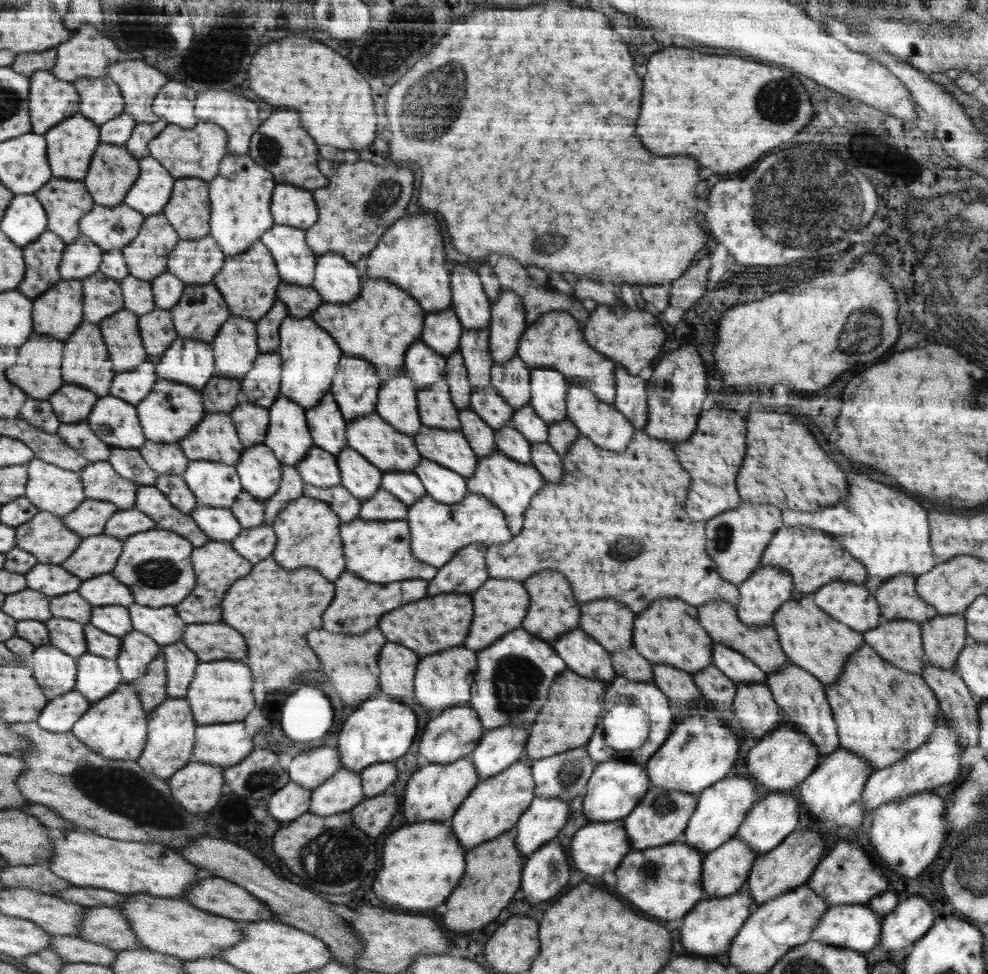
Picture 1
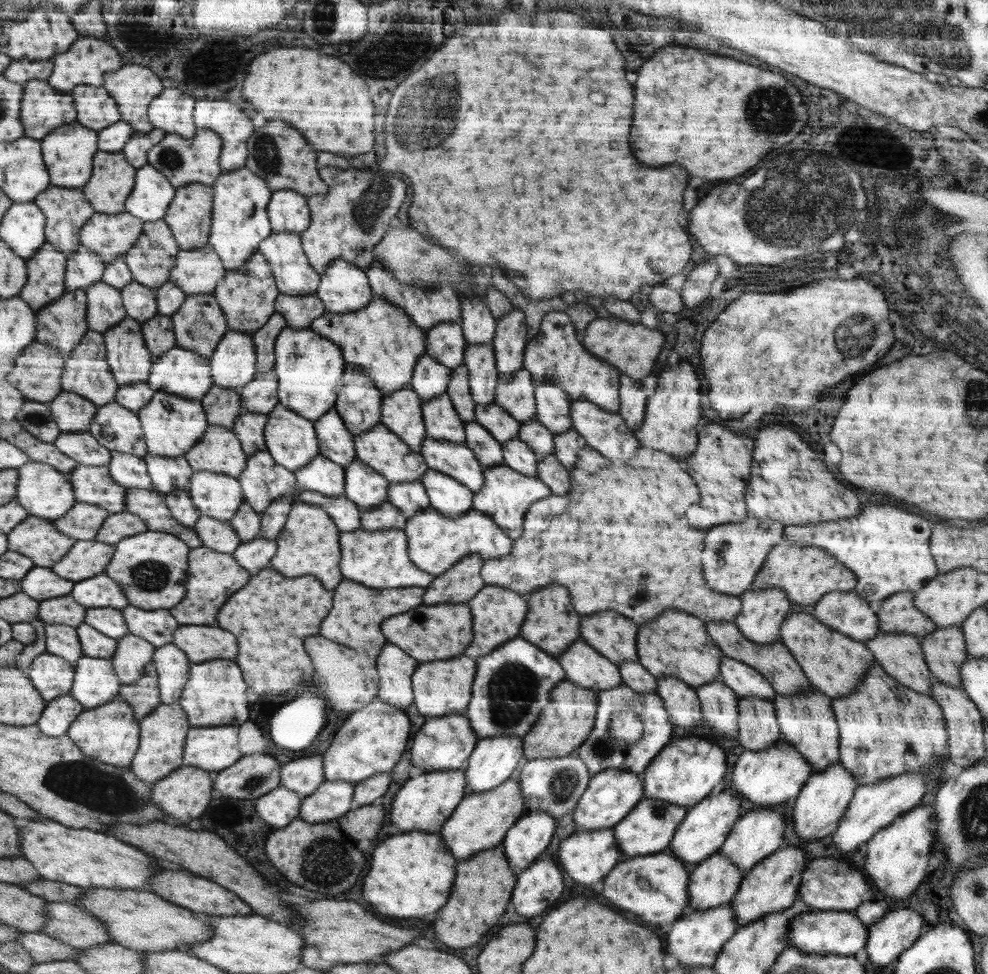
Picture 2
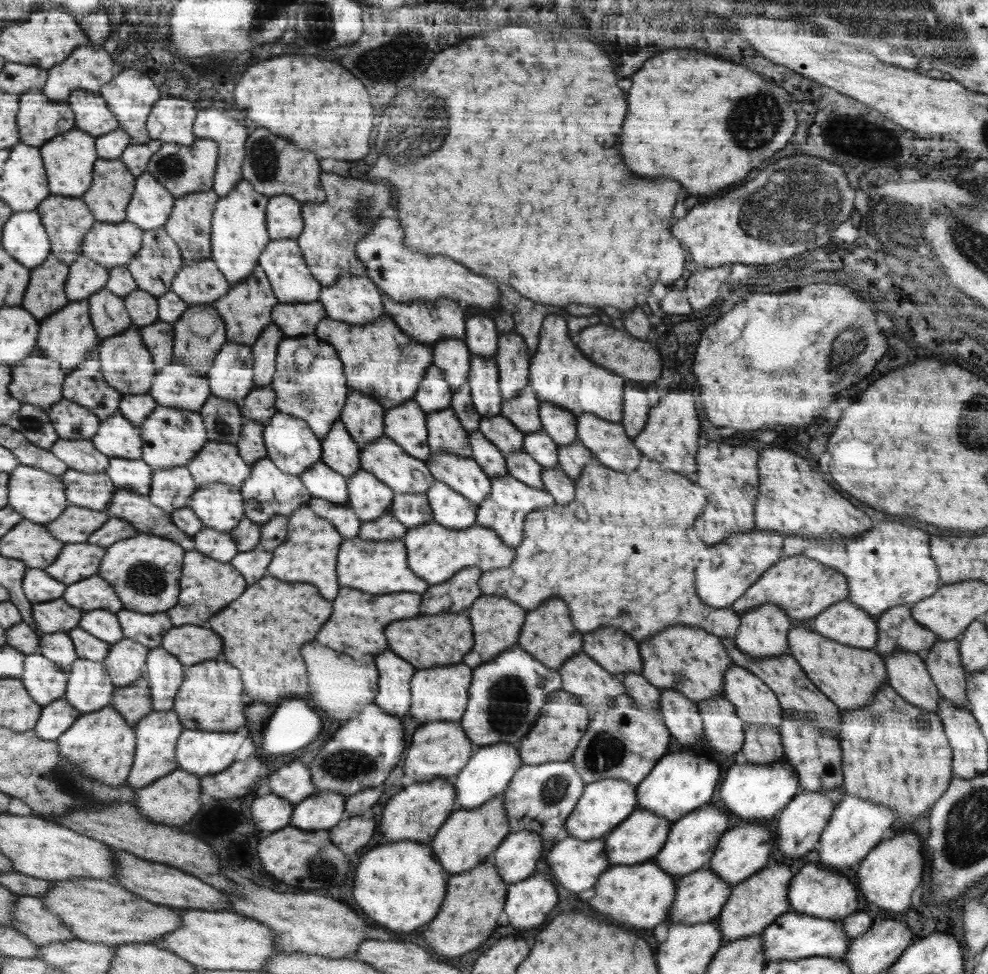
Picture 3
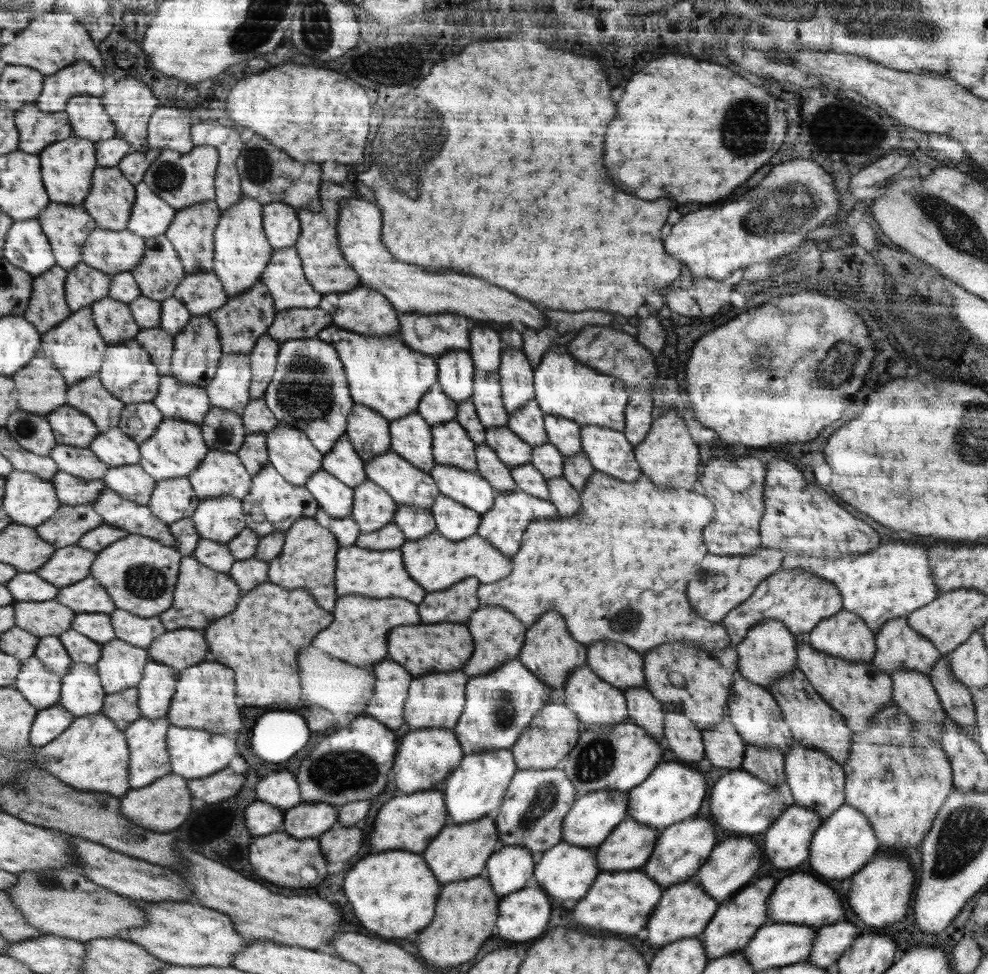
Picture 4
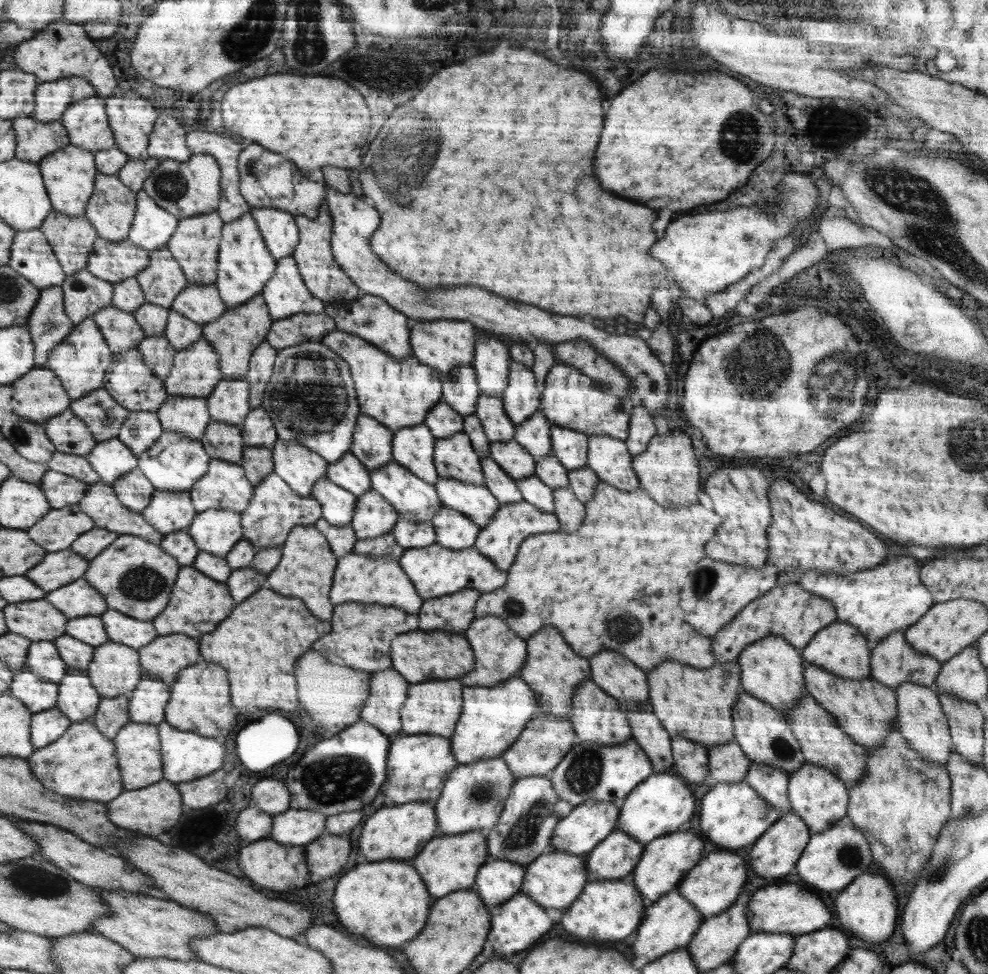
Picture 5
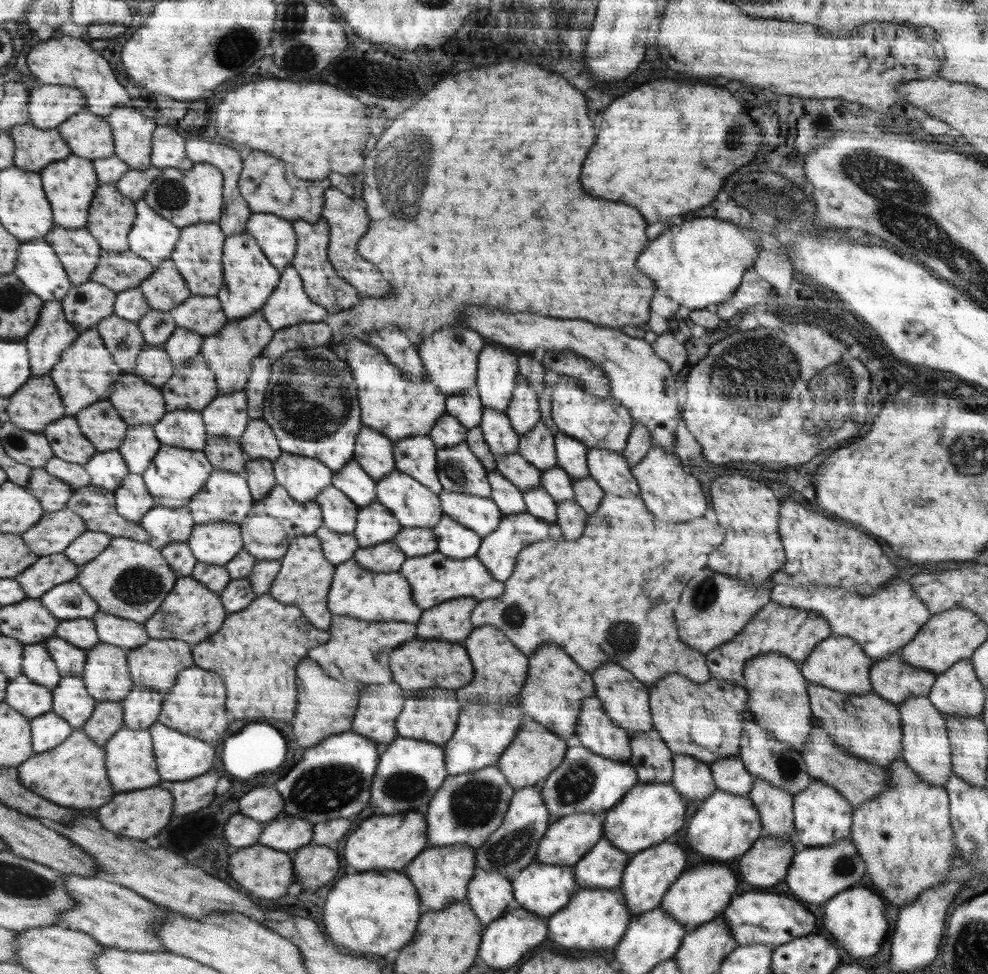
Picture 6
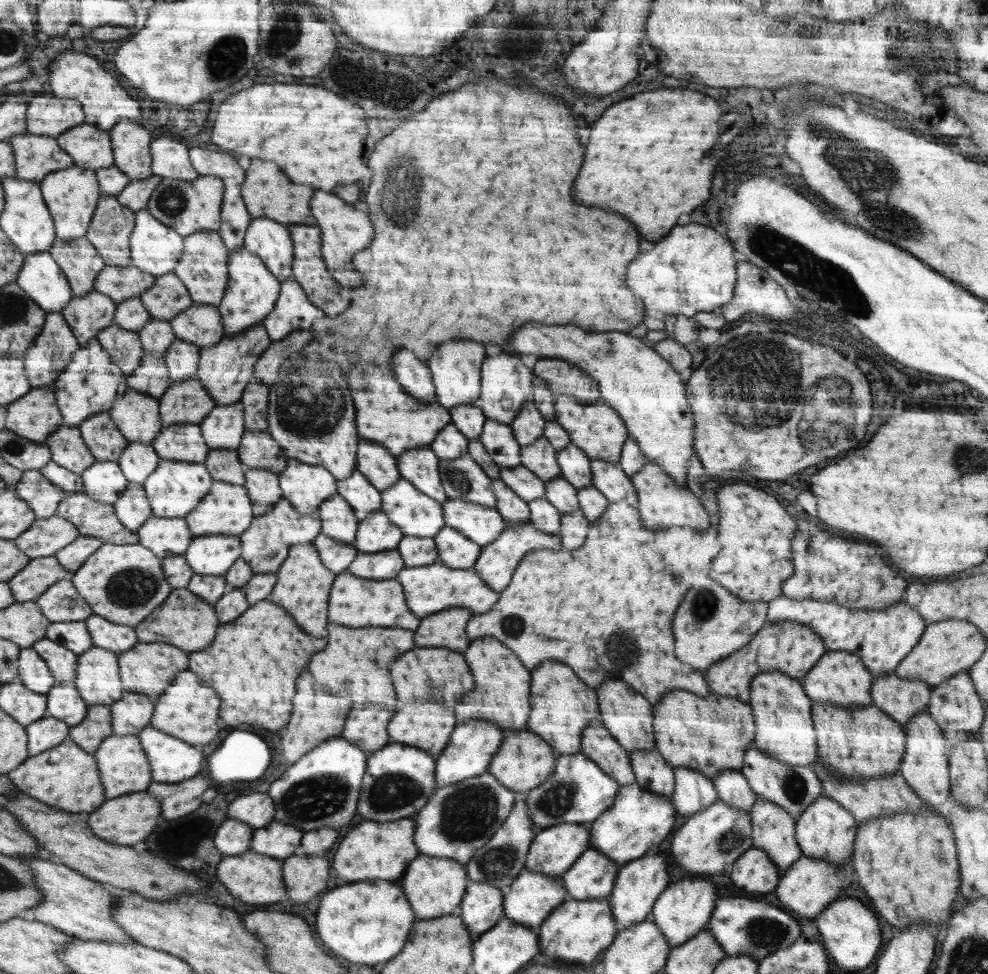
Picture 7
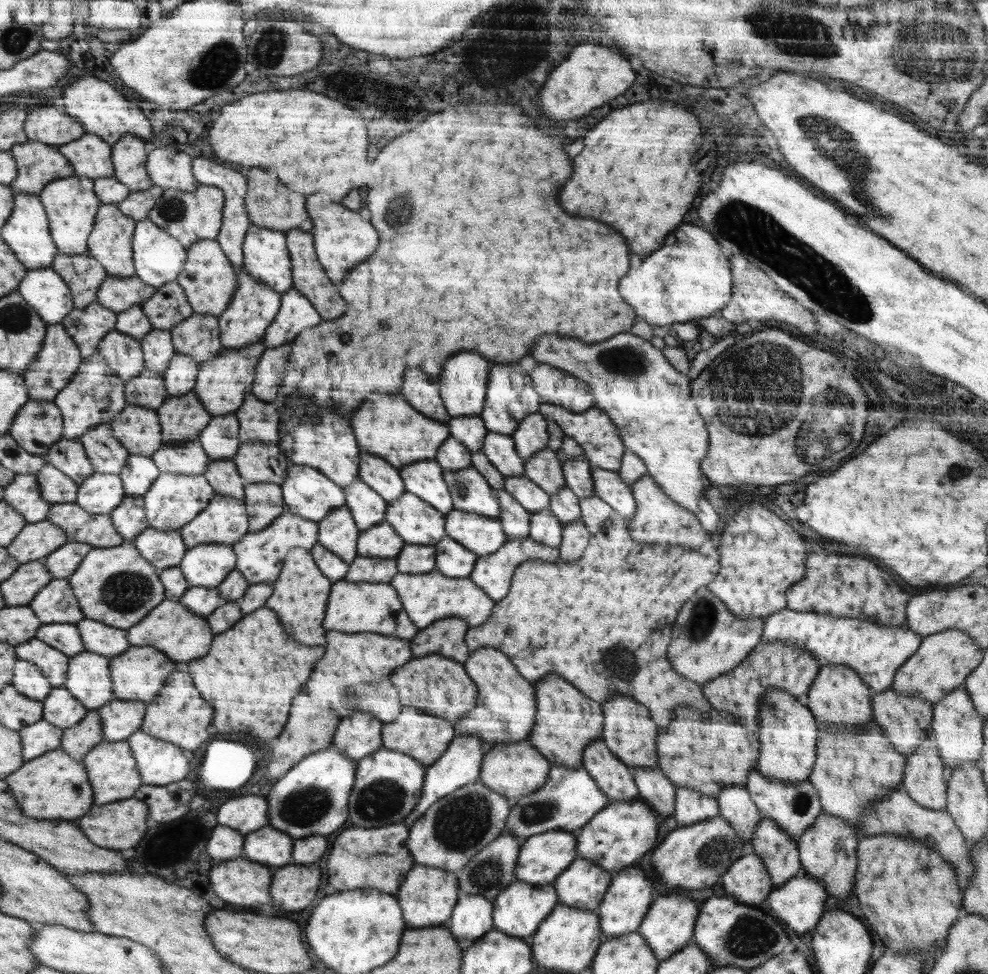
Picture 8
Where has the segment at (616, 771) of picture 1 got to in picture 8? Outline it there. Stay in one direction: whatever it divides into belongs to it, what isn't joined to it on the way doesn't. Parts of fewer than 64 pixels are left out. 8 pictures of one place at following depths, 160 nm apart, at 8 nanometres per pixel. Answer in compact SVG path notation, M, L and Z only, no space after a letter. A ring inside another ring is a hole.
M548 831L523 841L516 880L532 885L555 881L578 858L576 833Z

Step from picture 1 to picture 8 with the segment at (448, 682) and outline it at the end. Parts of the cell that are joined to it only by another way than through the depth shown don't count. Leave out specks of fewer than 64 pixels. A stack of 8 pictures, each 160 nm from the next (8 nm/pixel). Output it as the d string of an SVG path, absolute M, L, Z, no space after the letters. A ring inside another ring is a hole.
M404 707L395 721L383 723L383 749L402 751L430 767L442 756L455 738L454 724L438 715L425 713L414 707Z

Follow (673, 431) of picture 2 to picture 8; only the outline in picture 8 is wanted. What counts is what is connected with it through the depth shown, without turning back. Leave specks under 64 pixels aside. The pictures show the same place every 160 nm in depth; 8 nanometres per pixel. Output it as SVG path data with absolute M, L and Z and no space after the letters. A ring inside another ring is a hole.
M642 476L642 478L638 478L636 482L633 482L630 487L637 507L634 516L628 520L627 527L629 533L632 534L632 538L636 538L636 542L654 544L654 534L660 534L660 536L674 536L674 538L682 536L680 544L686 544L692 550L698 550L704 544L704 540L708 536L706 536L706 530L700 526L698 517L689 513L689 510L686 510L686 508L674 502L667 494L664 494L664 491L652 477Z

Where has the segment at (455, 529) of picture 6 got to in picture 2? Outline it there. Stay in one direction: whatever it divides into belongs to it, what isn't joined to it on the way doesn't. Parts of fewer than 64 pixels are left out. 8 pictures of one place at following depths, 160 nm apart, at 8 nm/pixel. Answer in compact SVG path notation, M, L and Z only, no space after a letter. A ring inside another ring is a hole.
M429 468L421 483L426 489L429 506L447 517L457 517L473 508L473 492L459 480Z

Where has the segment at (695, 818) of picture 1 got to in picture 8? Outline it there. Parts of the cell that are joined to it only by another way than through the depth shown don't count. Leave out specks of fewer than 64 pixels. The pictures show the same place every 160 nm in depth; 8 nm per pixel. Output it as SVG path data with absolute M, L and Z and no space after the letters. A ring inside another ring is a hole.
M628 868L624 872L620 872L616 878L611 879L610 886L596 909L596 913L600 917L600 928L604 940L637 930L653 902L652 892L654 892L654 889L654 881L649 870L644 872L640 868Z

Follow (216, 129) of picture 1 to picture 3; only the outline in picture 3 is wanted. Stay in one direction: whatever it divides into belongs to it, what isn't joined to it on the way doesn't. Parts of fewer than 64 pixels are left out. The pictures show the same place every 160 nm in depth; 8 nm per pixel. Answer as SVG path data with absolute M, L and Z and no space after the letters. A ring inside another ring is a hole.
M197 138L192 144L163 142L158 152L148 161L146 172L163 183L172 196L179 200L184 195L208 192L214 188L215 170L219 162L219 144L211 138Z

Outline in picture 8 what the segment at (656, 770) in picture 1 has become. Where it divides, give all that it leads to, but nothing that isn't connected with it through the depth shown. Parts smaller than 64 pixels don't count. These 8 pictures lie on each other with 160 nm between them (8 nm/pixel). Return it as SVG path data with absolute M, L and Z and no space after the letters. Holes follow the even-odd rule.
M642 800L613 802L605 805L600 813L576 832L578 857L590 859L604 870L620 870L646 852L652 852L658 838L658 814Z

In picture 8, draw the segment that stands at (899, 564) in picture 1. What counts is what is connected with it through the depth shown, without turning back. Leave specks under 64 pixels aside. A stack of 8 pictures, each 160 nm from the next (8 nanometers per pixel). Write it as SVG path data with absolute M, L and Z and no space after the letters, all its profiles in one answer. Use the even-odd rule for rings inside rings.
M788 607L765 618L761 641L782 641L804 647L816 655L819 666L848 665L872 694L891 689L895 673L918 650L922 637L902 625L880 625L855 618L837 617Z

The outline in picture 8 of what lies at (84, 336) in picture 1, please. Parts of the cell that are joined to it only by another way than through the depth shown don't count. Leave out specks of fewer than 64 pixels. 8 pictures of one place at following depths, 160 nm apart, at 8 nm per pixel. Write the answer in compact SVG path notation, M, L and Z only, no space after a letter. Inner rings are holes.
M111 423L92 426L79 441L96 472L118 475L130 460L130 452L115 437Z

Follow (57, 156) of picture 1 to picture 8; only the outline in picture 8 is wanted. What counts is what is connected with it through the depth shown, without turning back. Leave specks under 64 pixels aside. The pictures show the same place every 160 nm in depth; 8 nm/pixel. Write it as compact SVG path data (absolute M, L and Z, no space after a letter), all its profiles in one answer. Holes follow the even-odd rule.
M76 174L59 178L46 186L39 199L46 212L48 230L59 250L58 254L86 254L88 235L92 232L96 214L102 207L95 194L94 180Z

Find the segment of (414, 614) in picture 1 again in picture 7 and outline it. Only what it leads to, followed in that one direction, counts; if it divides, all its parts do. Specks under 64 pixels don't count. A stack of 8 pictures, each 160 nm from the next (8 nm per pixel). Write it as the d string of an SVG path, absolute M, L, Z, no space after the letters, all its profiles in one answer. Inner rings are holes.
M418 647L410 650L400 658L400 662L392 664L392 678L396 678L395 691L402 705L432 702L454 709L463 695L475 688L465 656L448 648Z

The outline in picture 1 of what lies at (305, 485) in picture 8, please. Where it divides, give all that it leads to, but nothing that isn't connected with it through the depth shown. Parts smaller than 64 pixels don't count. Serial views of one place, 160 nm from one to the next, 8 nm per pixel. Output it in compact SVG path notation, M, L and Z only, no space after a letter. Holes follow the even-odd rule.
M280 394L268 412L269 425L263 443L271 447L280 462L294 467L314 445L306 408Z

